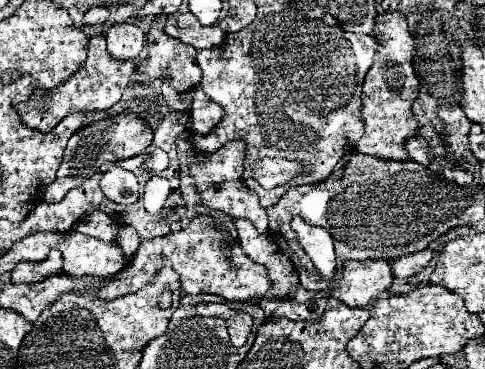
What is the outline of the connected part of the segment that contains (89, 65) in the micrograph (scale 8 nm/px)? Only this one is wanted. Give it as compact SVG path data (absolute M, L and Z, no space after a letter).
M96 35L88 43L88 59L82 63L82 69L66 81L66 85L58 85L50 91L38 91L26 105L20 105L20 117L28 127L38 129L42 133L50 133L58 121L76 111L106 111L116 105L130 83L130 75L134 73L134 61L114 61L106 57L106 39L104 35Z

